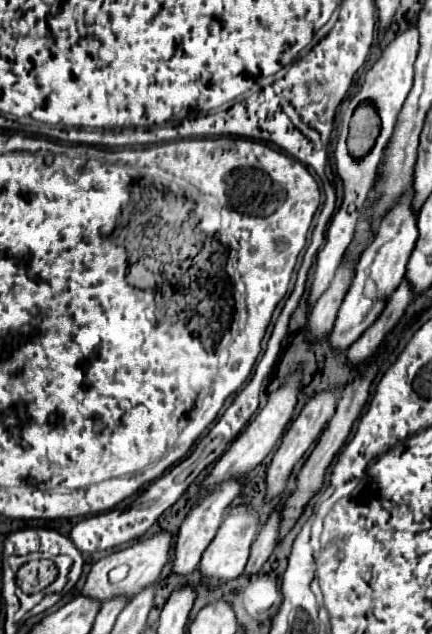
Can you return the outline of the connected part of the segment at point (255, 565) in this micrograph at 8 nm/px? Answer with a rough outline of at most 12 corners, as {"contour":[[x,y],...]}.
{"contour":[[279,507],[255,539],[241,575],[255,575],[273,553],[279,535]]}

